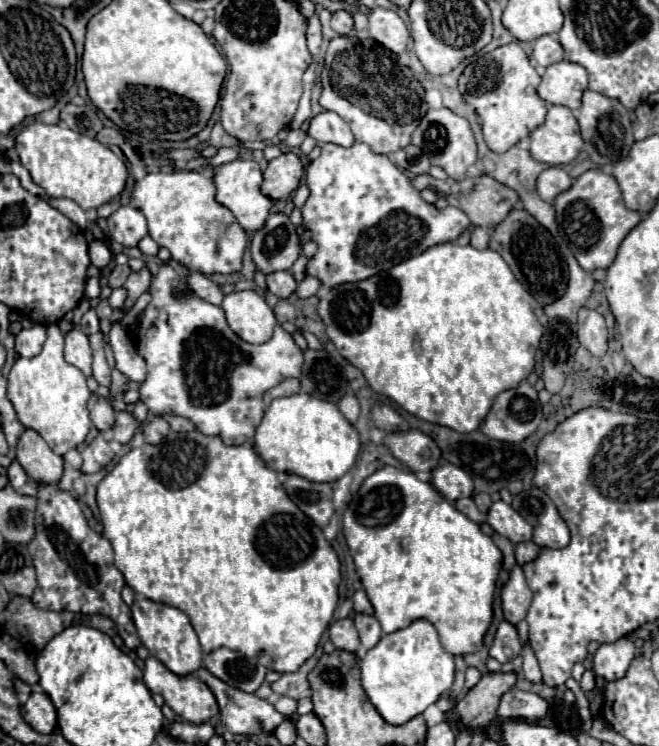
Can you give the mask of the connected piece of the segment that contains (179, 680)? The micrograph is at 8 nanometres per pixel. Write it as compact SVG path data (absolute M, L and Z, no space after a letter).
M149 655L145 659L145 669L143 669L143 681L149 687L151 693L157 693L165 699L165 703L183 719L189 723L205 723L209 721L213 715L219 713L215 695L211 693L211 689L197 677L197 675L187 675L187 677L179 677L175 673L171 673L159 659L155 659L153 655Z

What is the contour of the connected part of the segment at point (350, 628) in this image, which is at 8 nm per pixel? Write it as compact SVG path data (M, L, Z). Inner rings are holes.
M341 619L341 621L335 621L331 627L329 627L329 637L333 641L333 645L341 651L357 651L359 647L359 633L353 625L353 619Z

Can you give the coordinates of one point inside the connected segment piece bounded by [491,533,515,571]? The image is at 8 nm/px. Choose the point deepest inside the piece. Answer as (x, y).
(505, 545)

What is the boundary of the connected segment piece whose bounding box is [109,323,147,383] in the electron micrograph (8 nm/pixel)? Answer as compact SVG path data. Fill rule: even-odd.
M113 323L111 331L109 331L109 343L111 343L111 349L113 349L113 355L115 355L115 363L117 363L117 369L129 379L129 381L135 381L135 383L141 383L147 375L145 371L145 361L137 355L133 343L131 343L131 337L127 335L127 331L123 329L121 323Z

